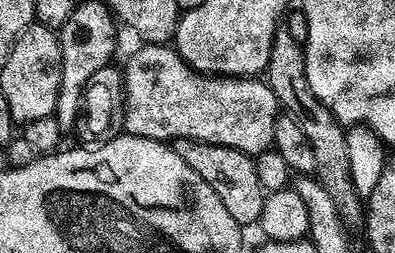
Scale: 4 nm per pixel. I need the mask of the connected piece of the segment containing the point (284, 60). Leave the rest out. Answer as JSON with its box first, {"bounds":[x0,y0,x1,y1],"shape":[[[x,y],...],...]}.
{"bounds":[264,25,364,224],"shape":[[[279,25],[274,31],[272,49],[268,57],[268,65],[264,72],[264,81],[276,93],[279,108],[294,118],[296,125],[304,129],[304,137],[308,137],[308,145],[312,145],[312,154],[316,156],[315,174],[318,184],[336,201],[336,209],[342,219],[349,224],[361,224],[364,219],[364,201],[353,188],[349,173],[347,128],[339,123],[336,116],[328,110],[312,93],[306,76],[306,52],[297,44],[288,29]]]}

